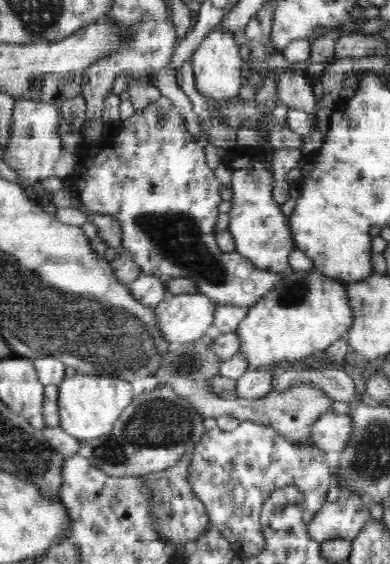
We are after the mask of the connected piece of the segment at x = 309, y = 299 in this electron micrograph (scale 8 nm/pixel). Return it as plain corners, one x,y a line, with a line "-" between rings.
288,269
275,290
263,297
236,328
240,338
238,352
247,361
247,371
274,370
281,362
305,360
313,352
324,350
345,337
353,322
345,282
325,276
316,269
307,273

